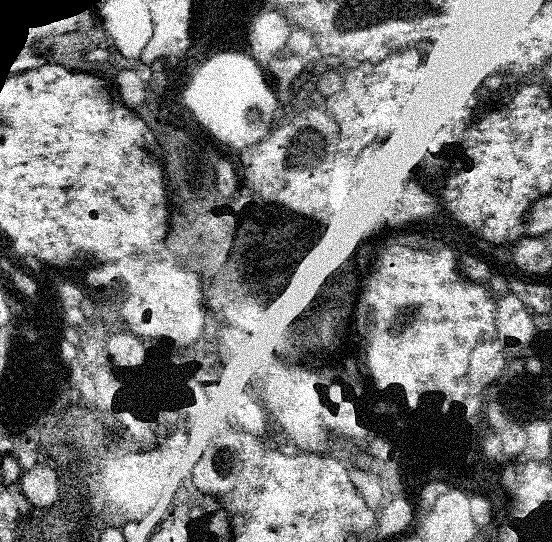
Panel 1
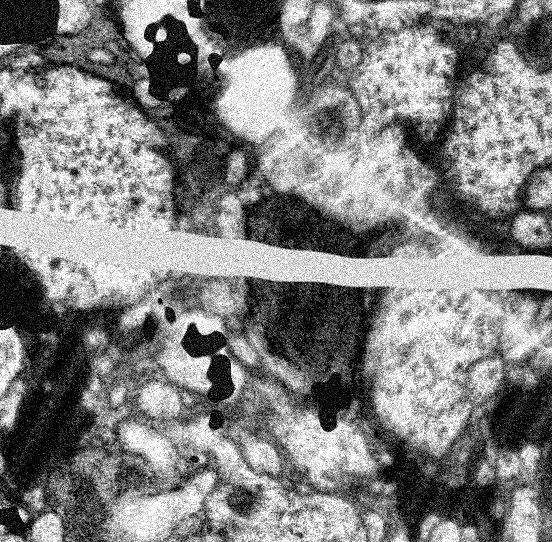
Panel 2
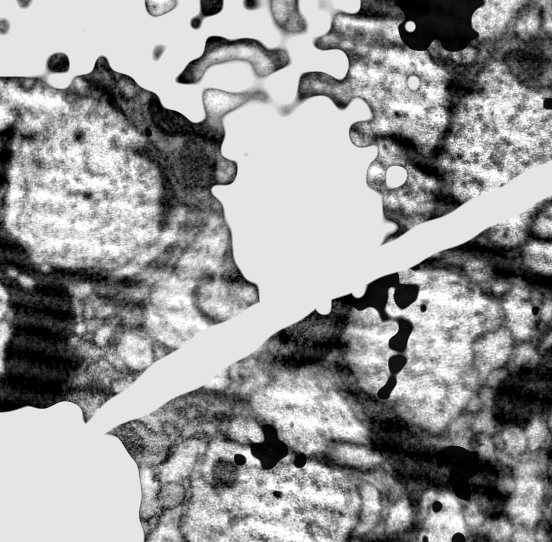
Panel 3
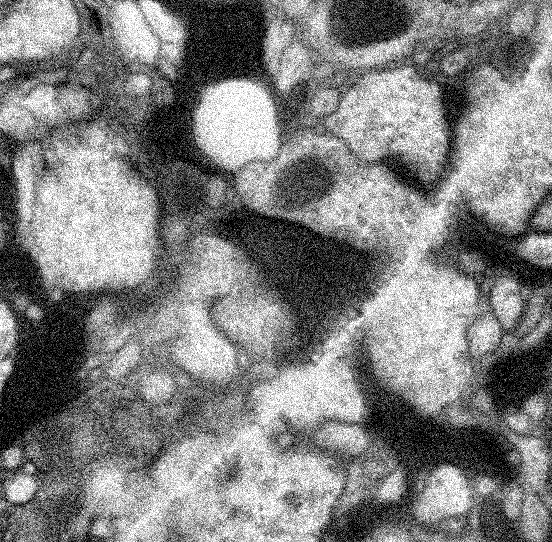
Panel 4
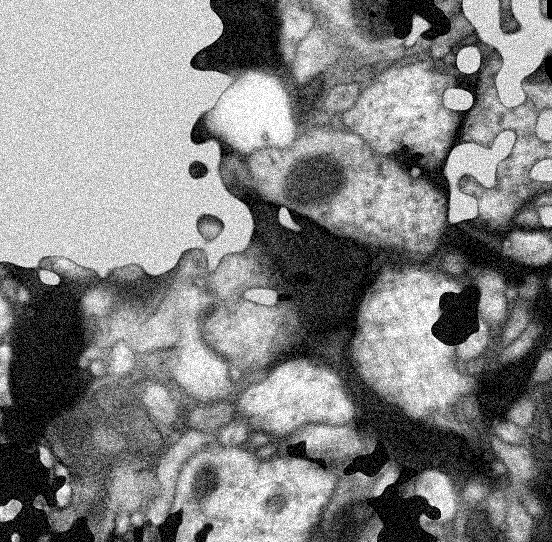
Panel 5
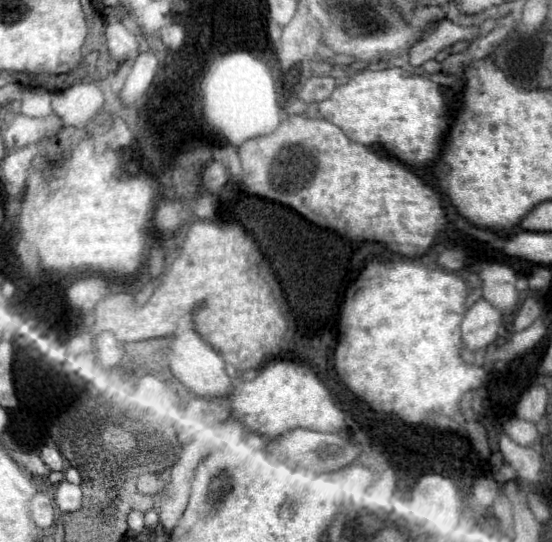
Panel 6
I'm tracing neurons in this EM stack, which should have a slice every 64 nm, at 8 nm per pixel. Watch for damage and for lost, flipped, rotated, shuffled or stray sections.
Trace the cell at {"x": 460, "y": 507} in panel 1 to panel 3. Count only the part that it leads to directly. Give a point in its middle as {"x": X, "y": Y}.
{"x": 445, "y": 525}

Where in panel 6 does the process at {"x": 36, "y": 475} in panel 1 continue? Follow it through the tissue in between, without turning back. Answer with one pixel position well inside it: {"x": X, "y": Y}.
{"x": 70, "y": 498}

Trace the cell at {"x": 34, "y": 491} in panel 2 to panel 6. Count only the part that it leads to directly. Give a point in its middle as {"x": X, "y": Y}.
{"x": 52, "y": 456}

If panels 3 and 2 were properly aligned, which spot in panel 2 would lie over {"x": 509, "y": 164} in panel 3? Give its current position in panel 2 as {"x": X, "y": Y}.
{"x": 516, "y": 154}

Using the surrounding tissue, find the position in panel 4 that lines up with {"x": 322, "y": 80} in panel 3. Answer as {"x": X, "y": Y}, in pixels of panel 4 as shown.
{"x": 315, "y": 113}

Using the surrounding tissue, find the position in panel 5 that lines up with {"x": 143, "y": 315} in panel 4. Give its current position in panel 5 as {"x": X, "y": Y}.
{"x": 135, "y": 317}

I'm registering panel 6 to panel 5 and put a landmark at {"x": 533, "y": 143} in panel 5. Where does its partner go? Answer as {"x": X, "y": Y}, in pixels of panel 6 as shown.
{"x": 529, "y": 153}

